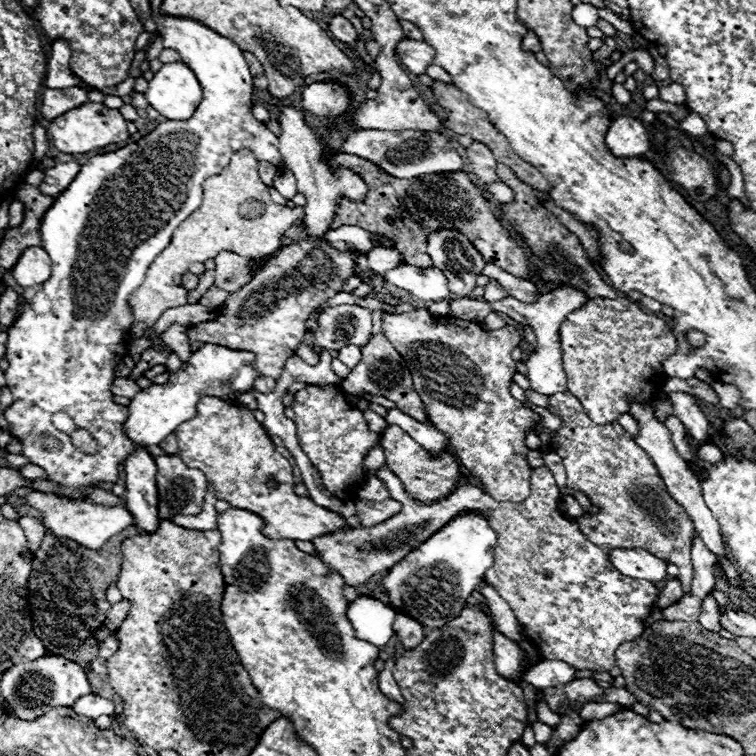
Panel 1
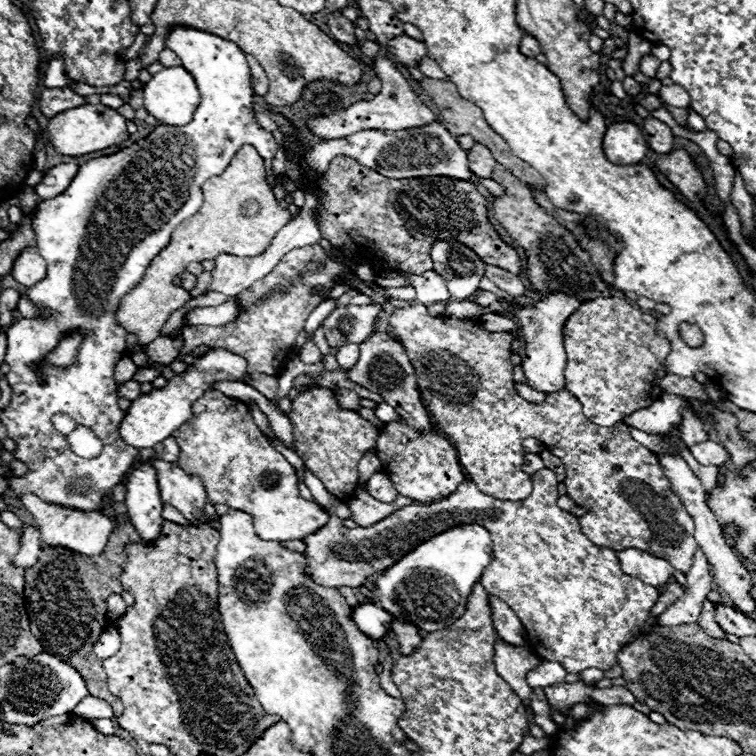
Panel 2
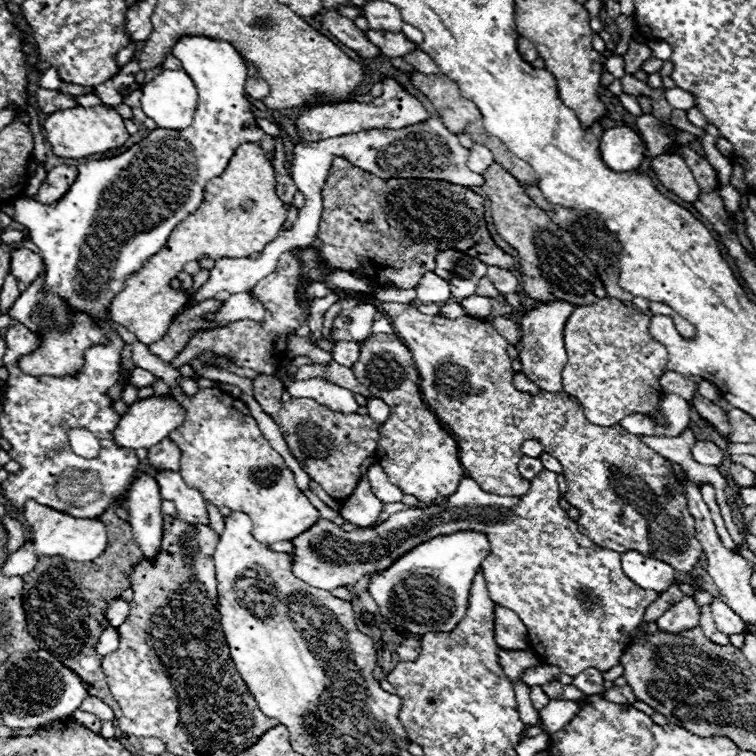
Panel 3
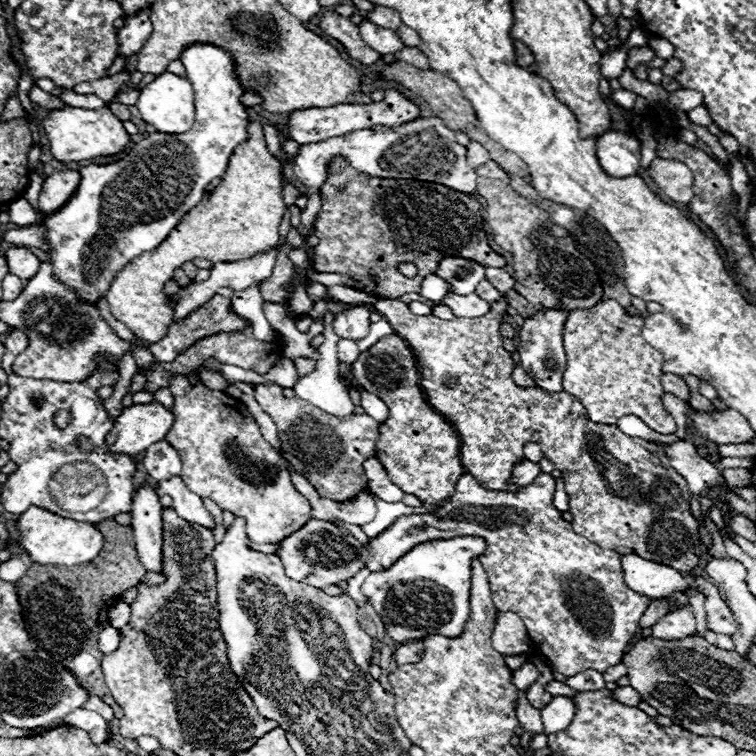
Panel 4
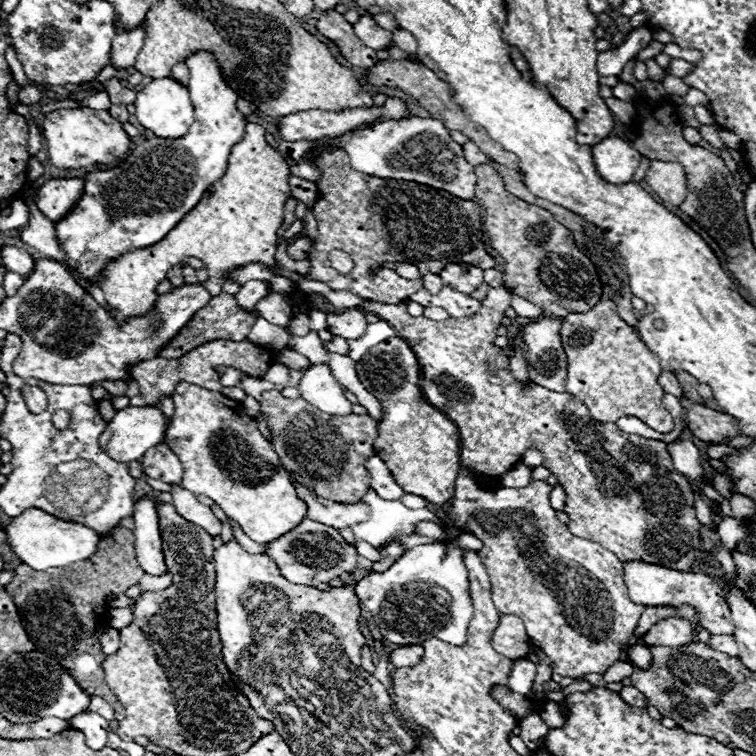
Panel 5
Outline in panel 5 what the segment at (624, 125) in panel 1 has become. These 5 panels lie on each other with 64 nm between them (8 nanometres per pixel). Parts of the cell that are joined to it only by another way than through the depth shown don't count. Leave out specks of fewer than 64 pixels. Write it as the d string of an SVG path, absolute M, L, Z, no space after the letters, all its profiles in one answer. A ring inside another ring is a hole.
M604 138L592 148L592 158L596 172L610 184L630 182L636 168L640 166L640 152L636 152L622 138Z

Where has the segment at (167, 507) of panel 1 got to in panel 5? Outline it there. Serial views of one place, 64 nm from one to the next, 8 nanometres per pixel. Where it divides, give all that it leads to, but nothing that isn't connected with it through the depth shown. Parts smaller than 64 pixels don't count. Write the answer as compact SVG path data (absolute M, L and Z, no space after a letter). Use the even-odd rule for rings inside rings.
M172 486L172 496L174 496L172 504L182 518L204 528L212 538L220 536L222 522L212 514L212 510L208 506L202 506L192 492L184 490L182 486Z

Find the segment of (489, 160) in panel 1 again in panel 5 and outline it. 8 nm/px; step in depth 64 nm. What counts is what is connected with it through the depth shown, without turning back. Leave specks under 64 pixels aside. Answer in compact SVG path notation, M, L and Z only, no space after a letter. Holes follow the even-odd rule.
M466 142L466 144L462 144L462 148L464 148L464 156L466 156L466 160L472 164L472 166L478 166L478 164L486 164L490 158L474 144L474 142Z

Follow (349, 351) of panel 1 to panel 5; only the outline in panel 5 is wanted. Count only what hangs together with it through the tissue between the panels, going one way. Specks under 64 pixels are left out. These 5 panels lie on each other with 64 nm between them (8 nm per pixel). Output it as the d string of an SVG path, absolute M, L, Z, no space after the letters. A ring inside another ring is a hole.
M332 336L332 340L324 342L324 348L326 348L328 352L338 352L338 354L346 354L346 352L348 352L348 344L346 344L346 340L340 338L340 336Z

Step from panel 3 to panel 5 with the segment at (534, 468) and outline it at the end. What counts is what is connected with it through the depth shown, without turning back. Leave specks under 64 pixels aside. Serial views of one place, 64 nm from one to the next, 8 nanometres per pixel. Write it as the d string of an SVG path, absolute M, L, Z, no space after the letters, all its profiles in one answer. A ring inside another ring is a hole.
M518 462L500 478L500 486L502 488L522 488L522 486L530 484L530 472L532 472L532 468Z

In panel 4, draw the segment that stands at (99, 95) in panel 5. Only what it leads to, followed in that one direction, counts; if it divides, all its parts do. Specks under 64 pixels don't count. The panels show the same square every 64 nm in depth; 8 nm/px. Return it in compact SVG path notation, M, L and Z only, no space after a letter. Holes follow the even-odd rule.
M64 88L60 94L58 94L62 100L66 100L68 106L74 106L74 108L88 108L88 110L96 110L96 108L104 108L108 106L102 98L94 96L94 94L76 94L68 88Z

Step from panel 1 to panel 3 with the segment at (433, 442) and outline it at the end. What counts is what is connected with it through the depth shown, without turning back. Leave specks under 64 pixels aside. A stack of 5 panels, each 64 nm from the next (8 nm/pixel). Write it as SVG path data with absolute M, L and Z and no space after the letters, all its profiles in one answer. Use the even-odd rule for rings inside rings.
M366 398L366 410L368 410L368 416L372 416L378 424L384 424L390 416L388 404L384 404L380 398Z

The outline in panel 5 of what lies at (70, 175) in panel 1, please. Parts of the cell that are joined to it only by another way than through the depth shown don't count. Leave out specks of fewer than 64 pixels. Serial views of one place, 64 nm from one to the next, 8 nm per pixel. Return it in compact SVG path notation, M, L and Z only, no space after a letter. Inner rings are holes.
M80 178L48 180L36 192L36 206L50 222L58 222L76 206L82 192L84 182Z

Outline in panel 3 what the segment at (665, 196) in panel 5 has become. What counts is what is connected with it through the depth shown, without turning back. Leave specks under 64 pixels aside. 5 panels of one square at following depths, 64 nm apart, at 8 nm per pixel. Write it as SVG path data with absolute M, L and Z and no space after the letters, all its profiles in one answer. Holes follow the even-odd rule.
M660 154L650 162L652 172L660 184L684 202L694 202L698 198L698 184L680 156Z

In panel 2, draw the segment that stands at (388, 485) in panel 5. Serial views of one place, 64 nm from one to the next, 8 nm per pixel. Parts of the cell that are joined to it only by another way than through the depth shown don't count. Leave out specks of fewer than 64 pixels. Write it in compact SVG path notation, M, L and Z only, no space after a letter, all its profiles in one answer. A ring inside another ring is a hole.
M384 472L372 474L366 488L368 488L370 496L376 498L376 500L380 500L380 502L394 502L400 496L398 490L392 486L392 482L388 480L388 476Z

